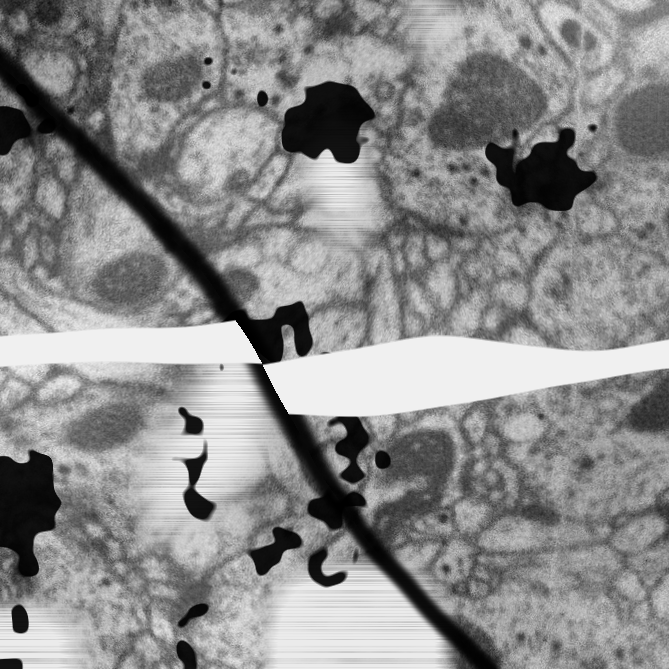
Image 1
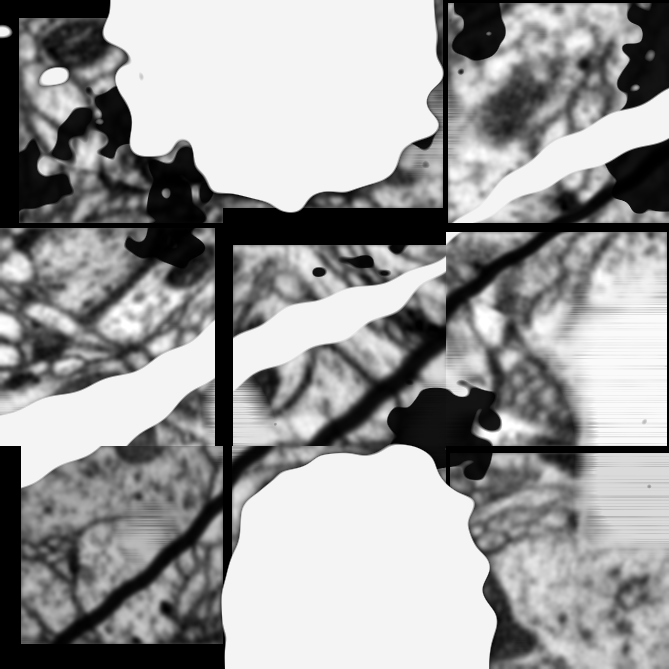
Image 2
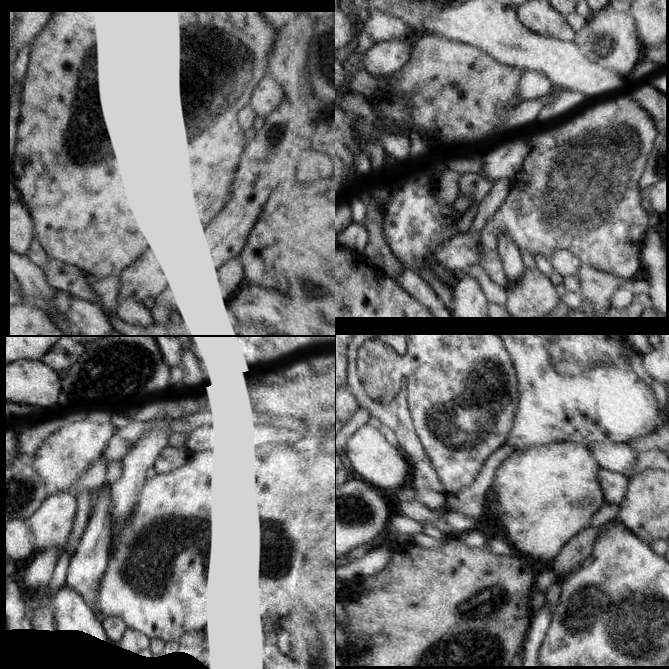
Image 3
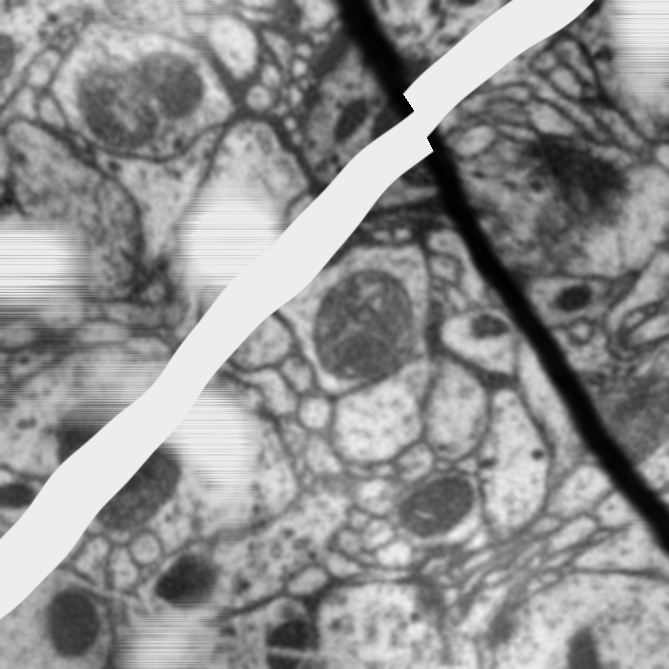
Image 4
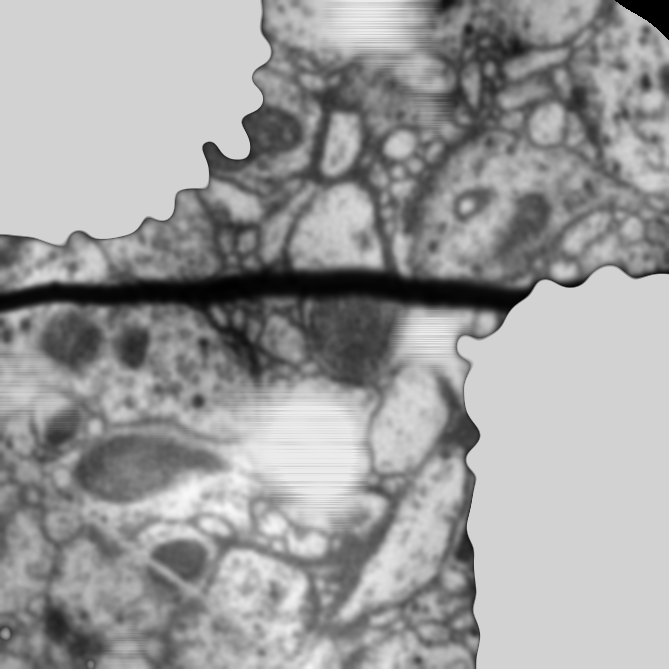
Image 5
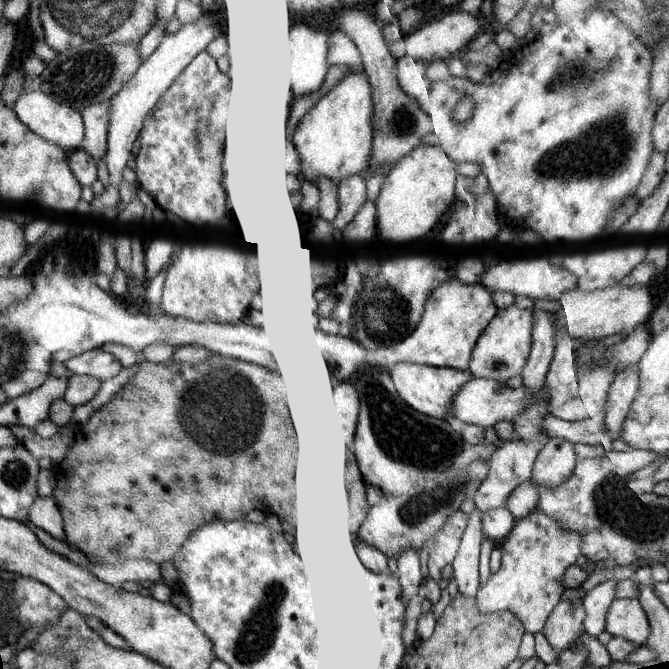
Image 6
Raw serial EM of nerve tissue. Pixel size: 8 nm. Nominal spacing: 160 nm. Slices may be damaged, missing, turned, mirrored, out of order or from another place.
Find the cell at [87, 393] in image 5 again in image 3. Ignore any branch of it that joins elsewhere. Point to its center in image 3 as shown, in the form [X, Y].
[90, 157]

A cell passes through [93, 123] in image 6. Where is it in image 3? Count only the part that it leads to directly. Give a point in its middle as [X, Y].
[355, 512]

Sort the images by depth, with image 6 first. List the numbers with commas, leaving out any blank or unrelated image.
6, 2, 1, 3, 4, 5

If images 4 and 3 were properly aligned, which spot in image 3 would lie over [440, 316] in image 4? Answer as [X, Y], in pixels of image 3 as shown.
[605, 20]

